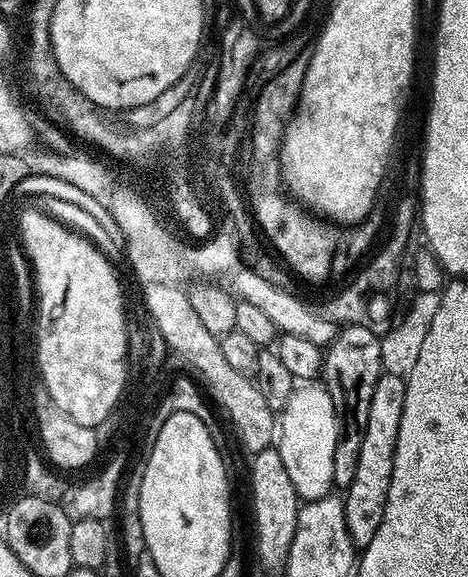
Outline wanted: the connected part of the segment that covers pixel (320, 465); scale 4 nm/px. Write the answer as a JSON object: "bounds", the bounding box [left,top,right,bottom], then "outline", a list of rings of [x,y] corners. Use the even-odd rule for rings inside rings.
{"bounds":[276,384,338,502],"outline":[[[304,384],[293,389],[278,418],[276,449],[299,499],[307,502],[329,495],[333,485],[338,428],[333,399],[326,388],[318,384]]]}

